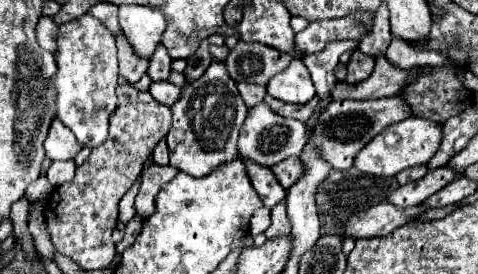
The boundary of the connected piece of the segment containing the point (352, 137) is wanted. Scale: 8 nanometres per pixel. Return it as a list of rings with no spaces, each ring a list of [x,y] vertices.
[[[390,96],[380,100],[336,100],[328,104],[328,108],[320,114],[322,124],[318,122],[312,130],[314,144],[318,148],[318,156],[328,160],[334,170],[348,170],[354,162],[354,156],[386,126],[408,118],[408,106],[404,100]]]

